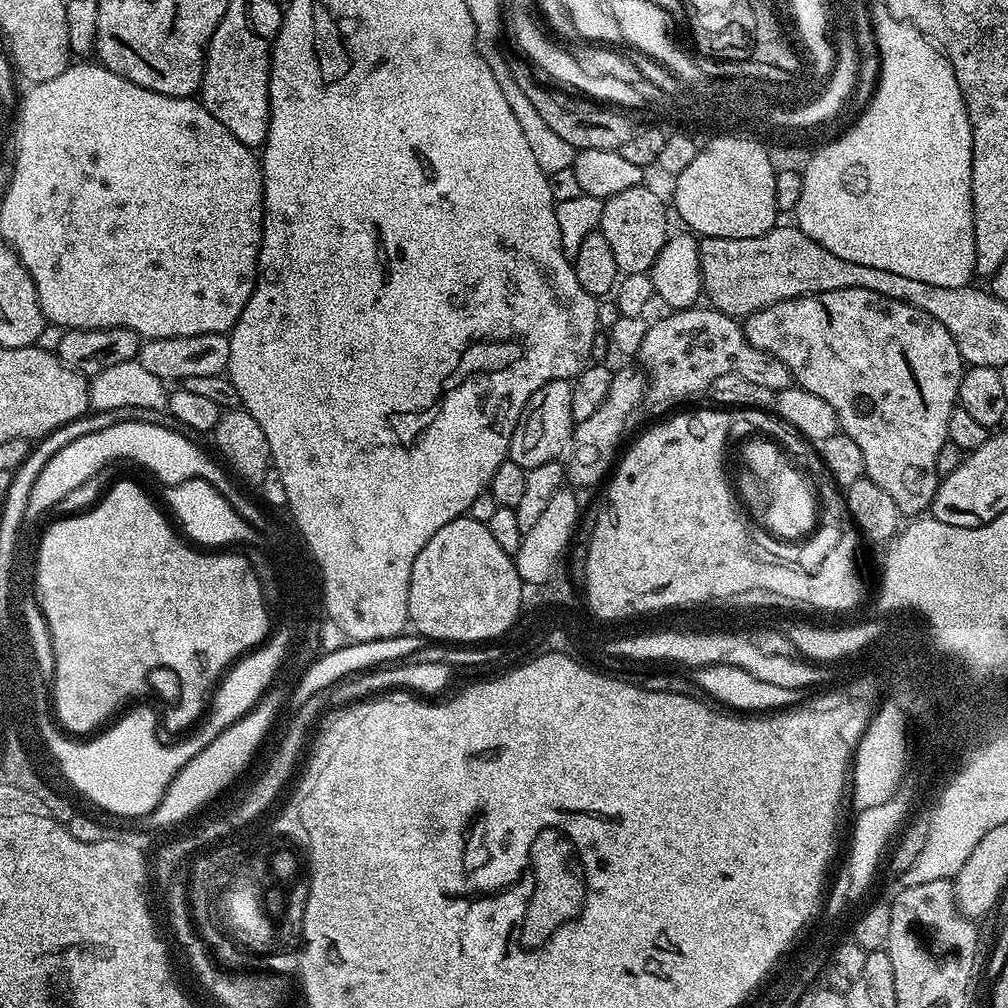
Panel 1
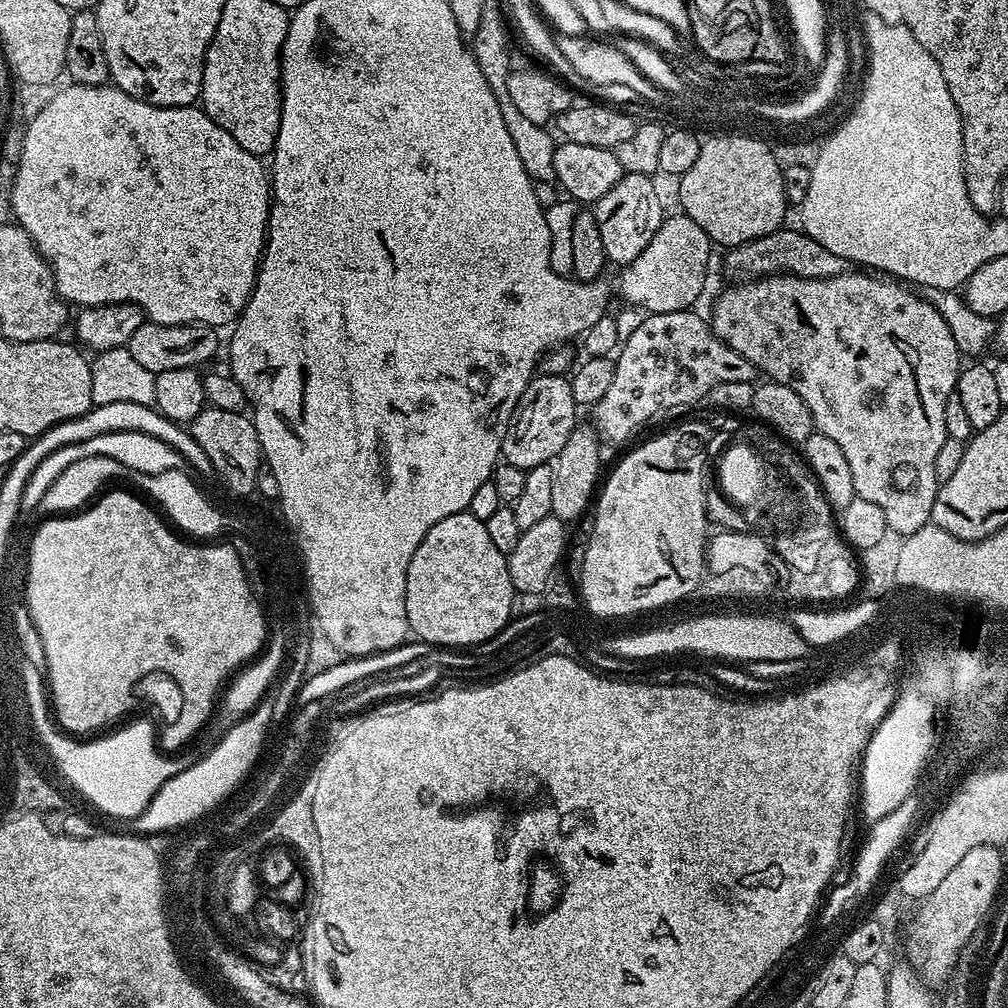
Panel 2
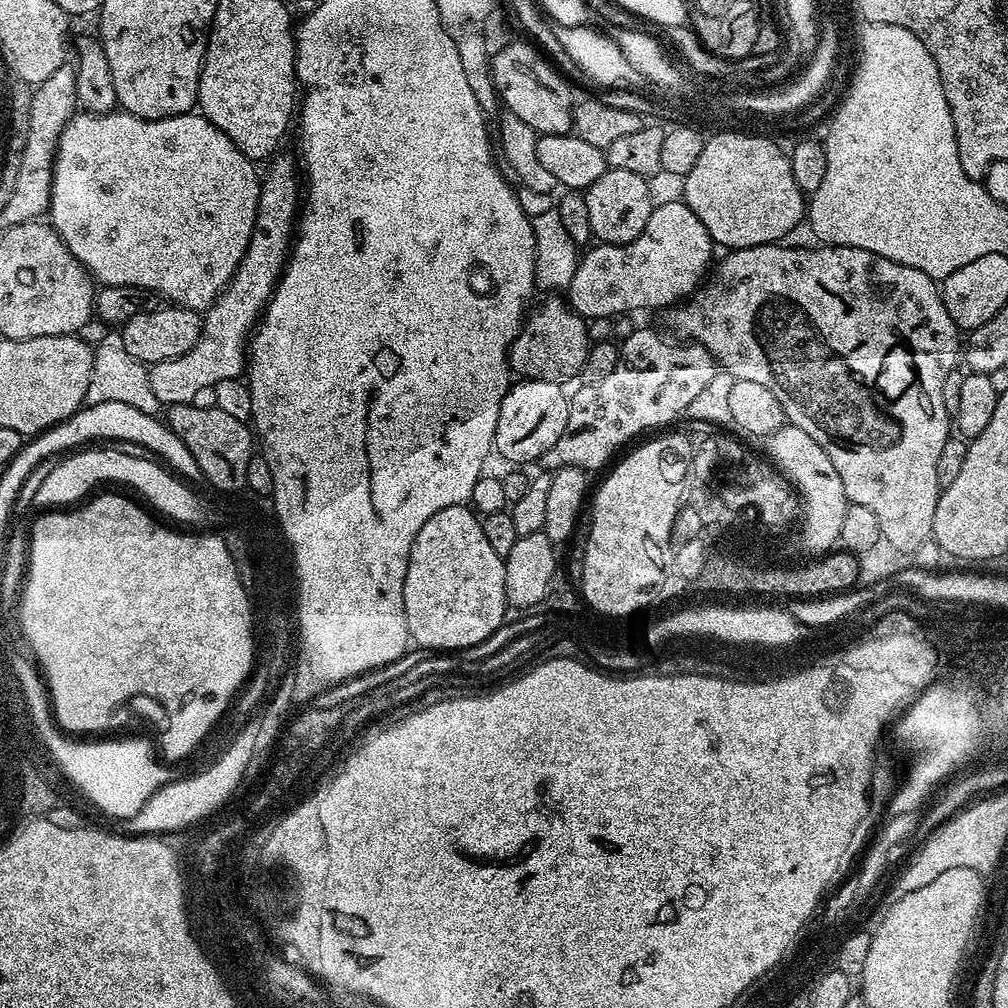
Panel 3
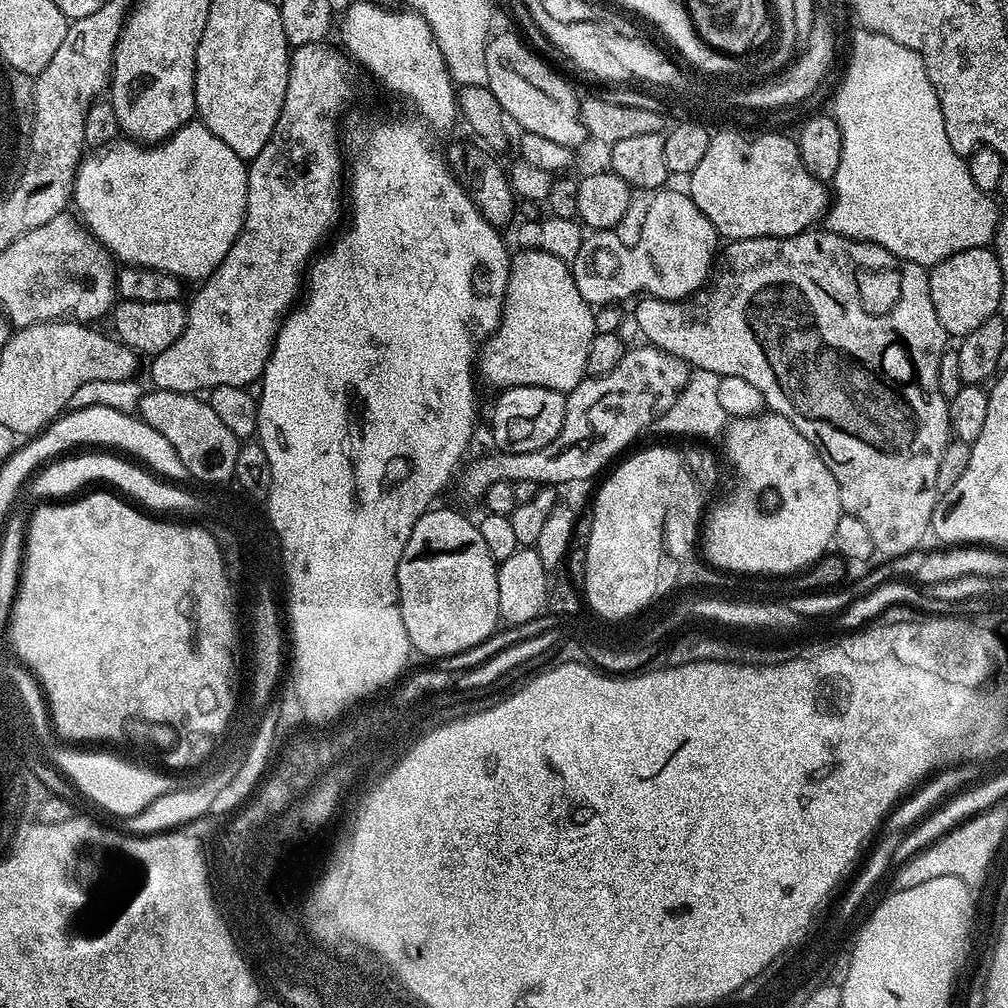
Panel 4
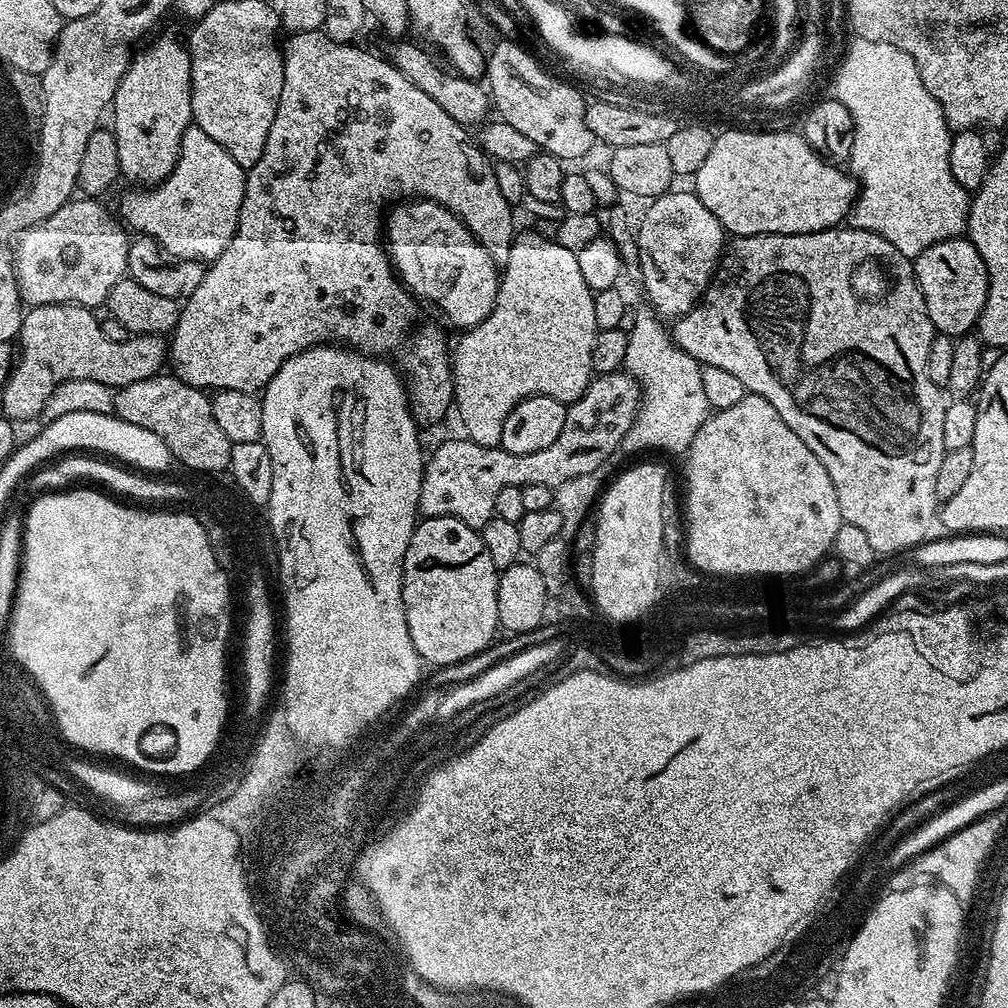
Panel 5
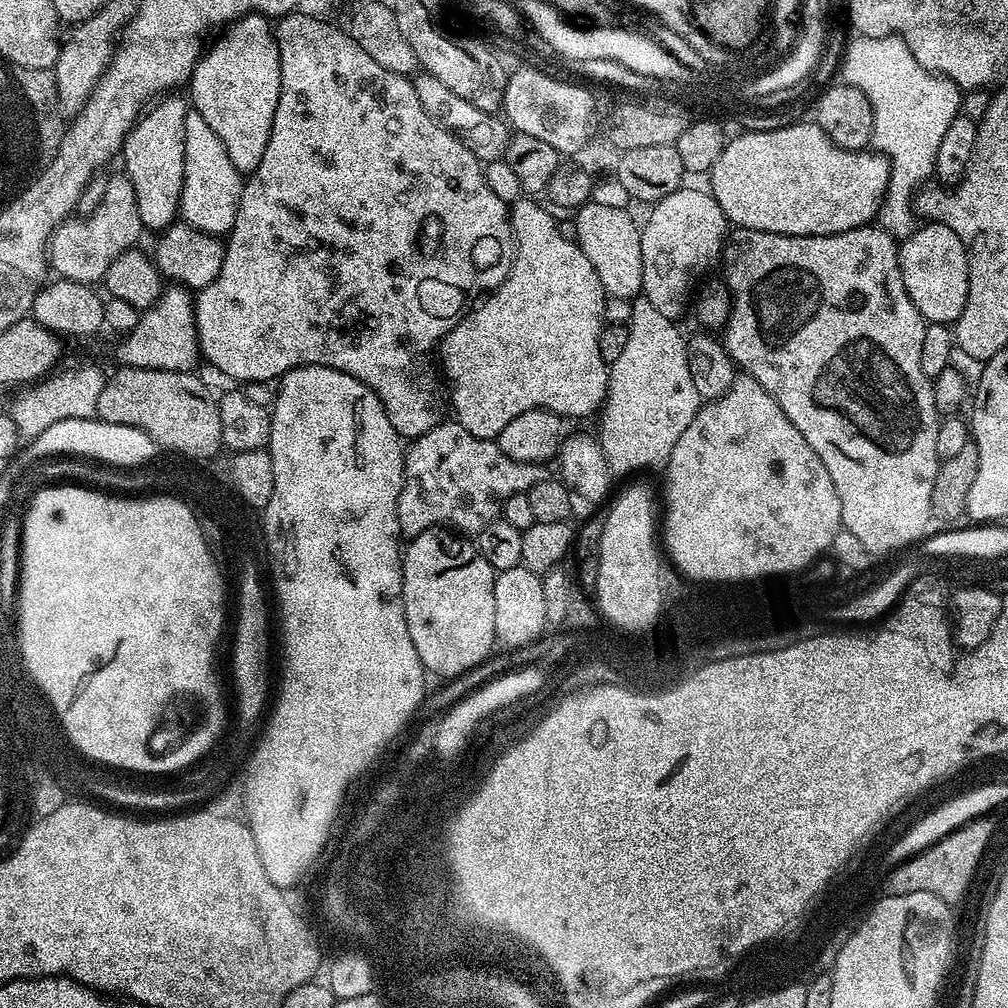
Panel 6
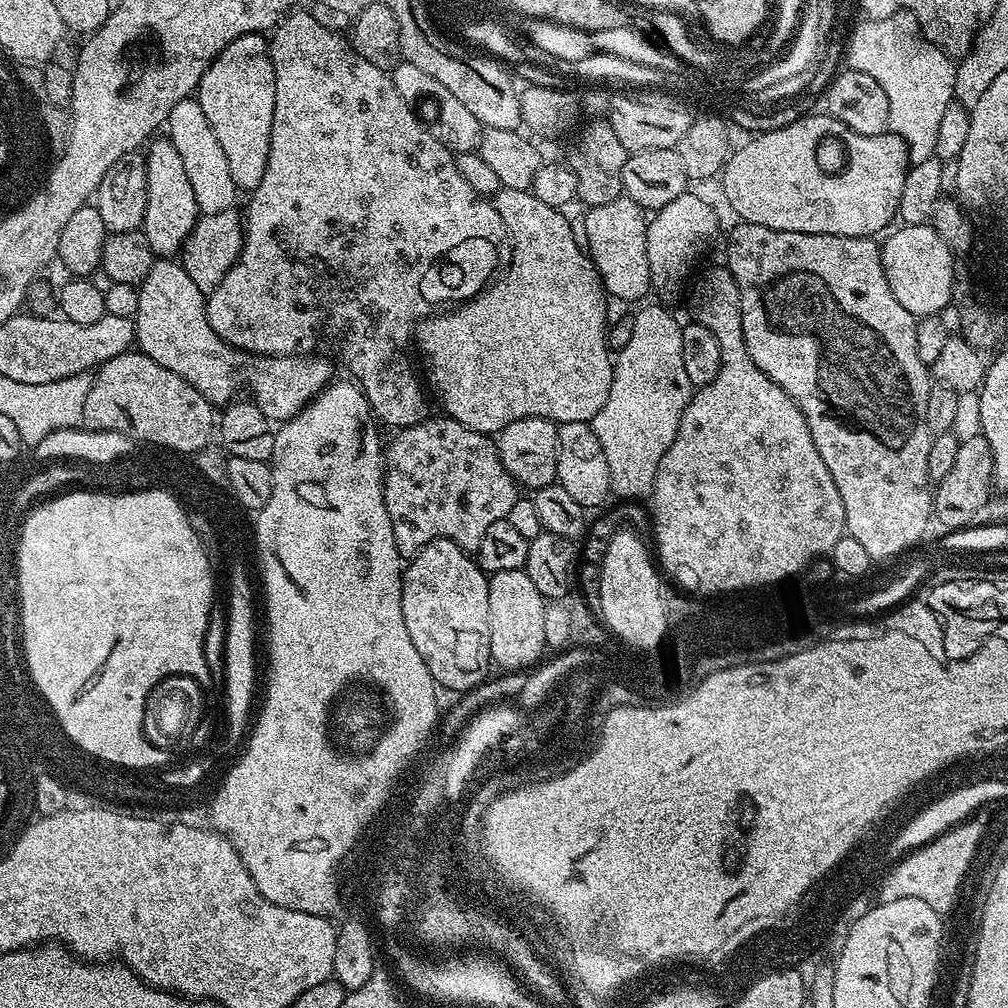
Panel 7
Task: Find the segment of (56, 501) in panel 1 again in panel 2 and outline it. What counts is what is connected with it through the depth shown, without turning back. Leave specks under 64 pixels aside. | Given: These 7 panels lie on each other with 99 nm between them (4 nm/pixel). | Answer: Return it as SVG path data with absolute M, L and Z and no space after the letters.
M120 430L112 431L110 434L104 434L104 438L98 438L98 440L92 440L84 446L80 446L80 439L64 441L63 444L56 444L52 451L44 453L44 456L40 457L40 460L32 466L32 470L26 474L24 478L24 484L20 488L20 494L18 494L18 502L24 502L30 498L30 518L48 518L46 514L40 514L40 494L44 492L44 488L48 486L48 482L66 466L70 464L72 460L80 458L80 456L86 456L86 454L96 454L96 452L104 452L104 454L110 454L118 460L122 460L124 464L130 464L134 468L140 468L140 470L168 470L168 472L174 472L178 470L178 464L182 461L182 458L177 454L176 450L170 449L170 446L166 445L166 442L158 440L157 436L152 436L151 433L139 433L138 430Z

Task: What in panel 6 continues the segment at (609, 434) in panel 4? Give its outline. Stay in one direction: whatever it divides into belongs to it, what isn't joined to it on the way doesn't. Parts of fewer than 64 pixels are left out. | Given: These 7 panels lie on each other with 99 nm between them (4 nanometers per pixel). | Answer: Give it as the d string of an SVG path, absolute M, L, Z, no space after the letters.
M455 422L434 426L430 434L422 434L407 445L404 453L404 485L398 494L398 522L400 531L411 538L428 528L447 526L461 534L478 534L503 513L510 494L528 492L538 482L549 479L549 469L542 464L518 462L500 449L496 440L483 440Z

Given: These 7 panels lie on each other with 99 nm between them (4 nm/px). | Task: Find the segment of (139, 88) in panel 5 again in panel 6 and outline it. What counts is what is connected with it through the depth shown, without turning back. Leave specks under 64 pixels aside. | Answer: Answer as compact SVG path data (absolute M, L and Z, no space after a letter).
M165 94L155 102L149 103L124 138L122 172L132 183L134 198L138 202L138 218L148 230L151 228L163 230L170 227L180 211L180 195L184 181L184 119L190 108L185 97L183 100L182 97L176 95L180 94Z

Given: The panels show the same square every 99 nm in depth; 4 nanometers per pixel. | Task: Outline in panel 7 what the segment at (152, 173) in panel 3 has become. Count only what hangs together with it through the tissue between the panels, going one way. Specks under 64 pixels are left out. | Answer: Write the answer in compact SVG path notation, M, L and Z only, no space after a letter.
M189 98L174 106L170 117L170 139L174 150L178 150L178 158L182 158L182 166L186 166L186 178L190 178L190 186L194 186L194 202L203 215L213 216L226 211L237 202L238 189L234 178L230 178L230 166L226 162L226 153L214 138L214 130L210 130L210 122L206 122L206 114L202 114L200 101Z

